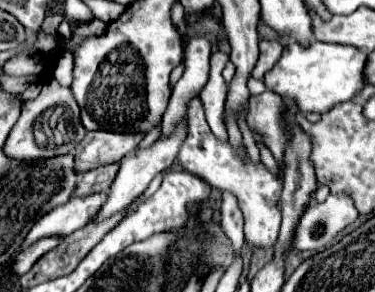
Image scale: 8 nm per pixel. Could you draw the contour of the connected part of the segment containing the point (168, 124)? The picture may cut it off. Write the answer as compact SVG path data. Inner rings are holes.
M207 35L203 39L195 39L189 41L187 47L187 61L185 61L185 73L183 77L175 83L173 87L173 95L171 95L171 103L163 115L163 123L161 123L161 135L159 139L169 137L177 123L185 117L187 113L187 101L191 97L195 97L207 83L210 73L210 57L211 47L214 39Z

